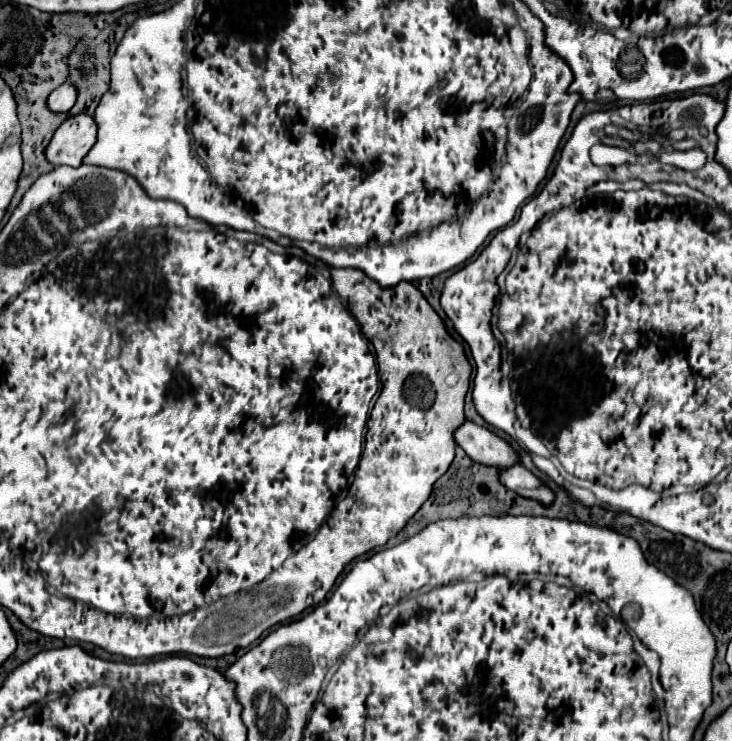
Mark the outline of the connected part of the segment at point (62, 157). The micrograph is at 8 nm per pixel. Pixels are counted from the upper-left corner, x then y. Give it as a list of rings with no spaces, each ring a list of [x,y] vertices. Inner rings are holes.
[[[88,113],[68,115],[66,121],[56,129],[50,145],[46,147],[46,157],[54,165],[82,165],[82,159],[96,143],[96,121]]]

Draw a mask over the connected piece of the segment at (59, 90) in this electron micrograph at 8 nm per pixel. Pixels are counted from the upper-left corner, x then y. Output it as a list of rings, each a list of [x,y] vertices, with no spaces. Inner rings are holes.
[[[64,83],[64,85],[56,87],[54,93],[50,93],[48,107],[56,113],[60,113],[60,111],[68,113],[72,109],[74,101],[76,101],[76,87],[72,83]]]

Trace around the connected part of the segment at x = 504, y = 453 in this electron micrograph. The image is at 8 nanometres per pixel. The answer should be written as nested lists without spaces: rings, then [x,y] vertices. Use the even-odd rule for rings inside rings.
[[[466,421],[456,429],[456,443],[468,453],[468,457],[482,465],[492,465],[496,469],[508,469],[520,463],[520,455],[502,437],[494,435],[486,427],[478,427]]]

